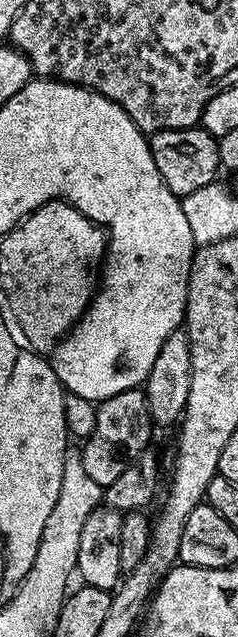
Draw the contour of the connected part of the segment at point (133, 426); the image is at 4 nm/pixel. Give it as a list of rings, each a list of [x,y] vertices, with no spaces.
[[[140,388],[122,390],[110,398],[95,405],[96,417],[92,420],[92,433],[88,441],[82,444],[82,463],[90,478],[104,489],[115,482],[121,474],[149,447],[148,439],[152,436],[154,425],[148,414],[148,400]]]

